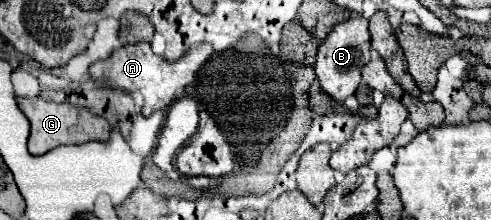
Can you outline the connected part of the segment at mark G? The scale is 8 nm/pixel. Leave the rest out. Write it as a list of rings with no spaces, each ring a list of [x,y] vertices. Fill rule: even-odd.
[[[18,97],[18,107],[20,111],[28,117],[30,121],[30,139],[28,139],[28,149],[32,155],[42,155],[58,145],[82,145],[88,141],[106,141],[110,131],[108,131],[108,121],[94,115],[90,109],[78,109],[68,103],[54,103],[54,101],[44,101],[40,97]]]

